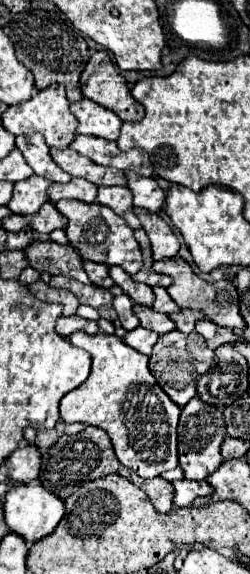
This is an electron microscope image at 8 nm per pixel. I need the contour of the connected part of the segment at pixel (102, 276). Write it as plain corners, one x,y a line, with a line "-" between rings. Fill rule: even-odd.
83,262
83,270
87,272
89,280
101,288
111,288
113,282
109,278
109,272
107,272
107,266
101,266
101,264
95,264
95,262

